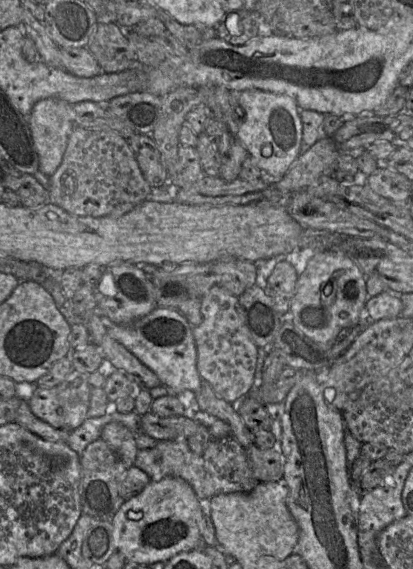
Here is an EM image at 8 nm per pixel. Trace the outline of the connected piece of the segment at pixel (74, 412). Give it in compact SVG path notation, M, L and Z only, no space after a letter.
M73 369L64 381L54 387L32 388L28 394L31 411L54 428L76 429L88 417L91 392L89 374Z

